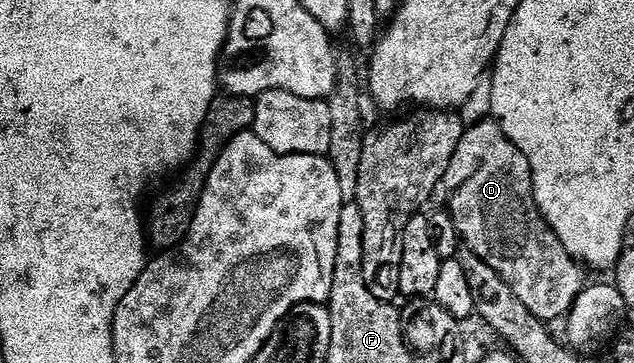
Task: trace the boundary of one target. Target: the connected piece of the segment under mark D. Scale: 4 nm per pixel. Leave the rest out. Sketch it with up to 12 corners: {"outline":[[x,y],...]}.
{"outline":[[498,122],[468,126],[449,214],[544,321],[584,268],[535,203],[529,157]]}

